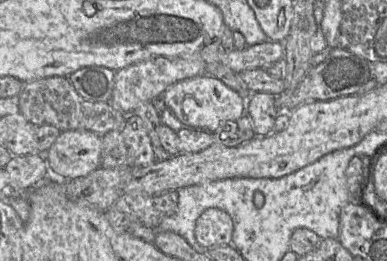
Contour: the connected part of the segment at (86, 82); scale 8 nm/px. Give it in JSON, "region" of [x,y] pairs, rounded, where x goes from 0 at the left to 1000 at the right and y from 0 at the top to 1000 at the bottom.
{"region":[[[222,253],[176,291],[178,310],[217,379],[284,387],[297,272],[269,253]]]}

